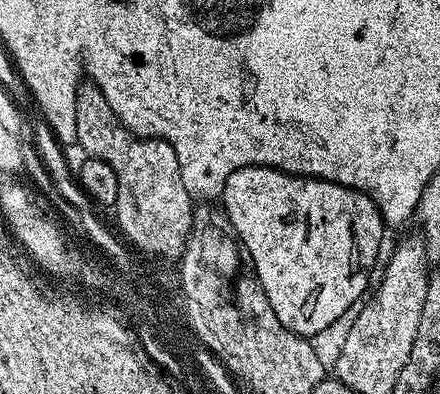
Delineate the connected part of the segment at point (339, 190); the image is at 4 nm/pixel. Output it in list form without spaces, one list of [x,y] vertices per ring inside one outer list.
[[[250,165],[233,171],[225,179],[221,208],[249,251],[273,315],[298,337],[315,339],[318,333],[337,324],[351,308],[354,310],[355,300],[368,292],[367,272],[379,257],[379,244],[385,232],[383,217],[368,193],[316,177],[298,177],[264,165]]]

